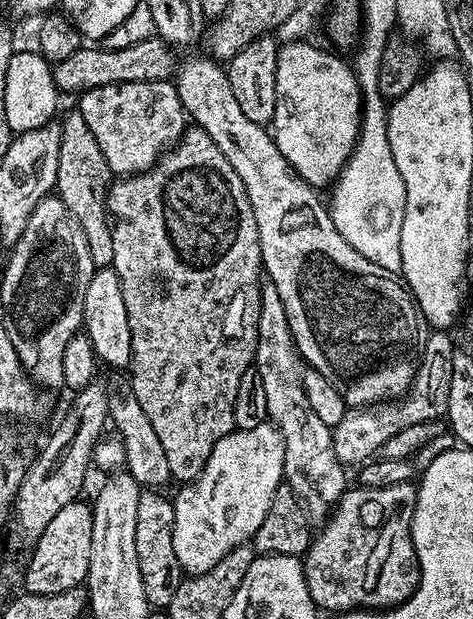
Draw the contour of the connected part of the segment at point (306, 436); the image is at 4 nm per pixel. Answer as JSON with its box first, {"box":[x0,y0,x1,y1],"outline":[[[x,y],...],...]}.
{"box":[253,282,348,522],"outline":[[[270,282],[259,289],[253,371],[261,378],[261,386],[265,386],[267,419],[279,429],[285,446],[283,479],[293,494],[297,494],[299,503],[307,509],[308,517],[315,522],[322,521],[347,491],[348,469],[333,450],[332,425],[321,422],[321,418],[317,418],[317,410],[309,406],[307,391],[303,388],[304,369],[301,367],[299,349],[295,347],[285,306],[281,306],[281,294],[277,294],[274,284]]]}

